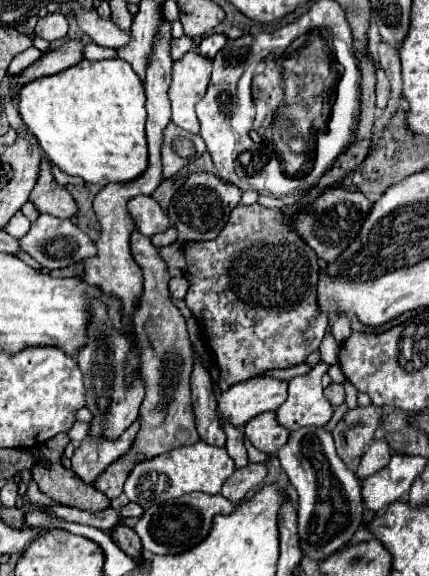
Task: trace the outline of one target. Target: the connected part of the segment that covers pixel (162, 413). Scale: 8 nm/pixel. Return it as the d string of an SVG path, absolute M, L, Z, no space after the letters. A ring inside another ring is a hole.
M138 230L132 232L130 238L132 256L142 268L144 274L144 292L138 302L138 310L134 314L134 332L136 332L136 344L140 350L140 372L142 380L146 384L146 398L140 406L140 432L136 436L136 442L132 448L124 454L124 458L110 464L96 480L94 486L108 494L108 498L118 498L122 494L122 486L138 462L144 462L150 456L158 456L164 452L170 452L184 444L184 440L190 436L190 444L198 442L196 432L196 420L190 400L190 370L194 364L186 322L180 310L170 302L168 296L168 282L170 274L166 268L166 262L160 258L158 248L150 242L150 238L142 236ZM190 426L190 430L186 428Z

